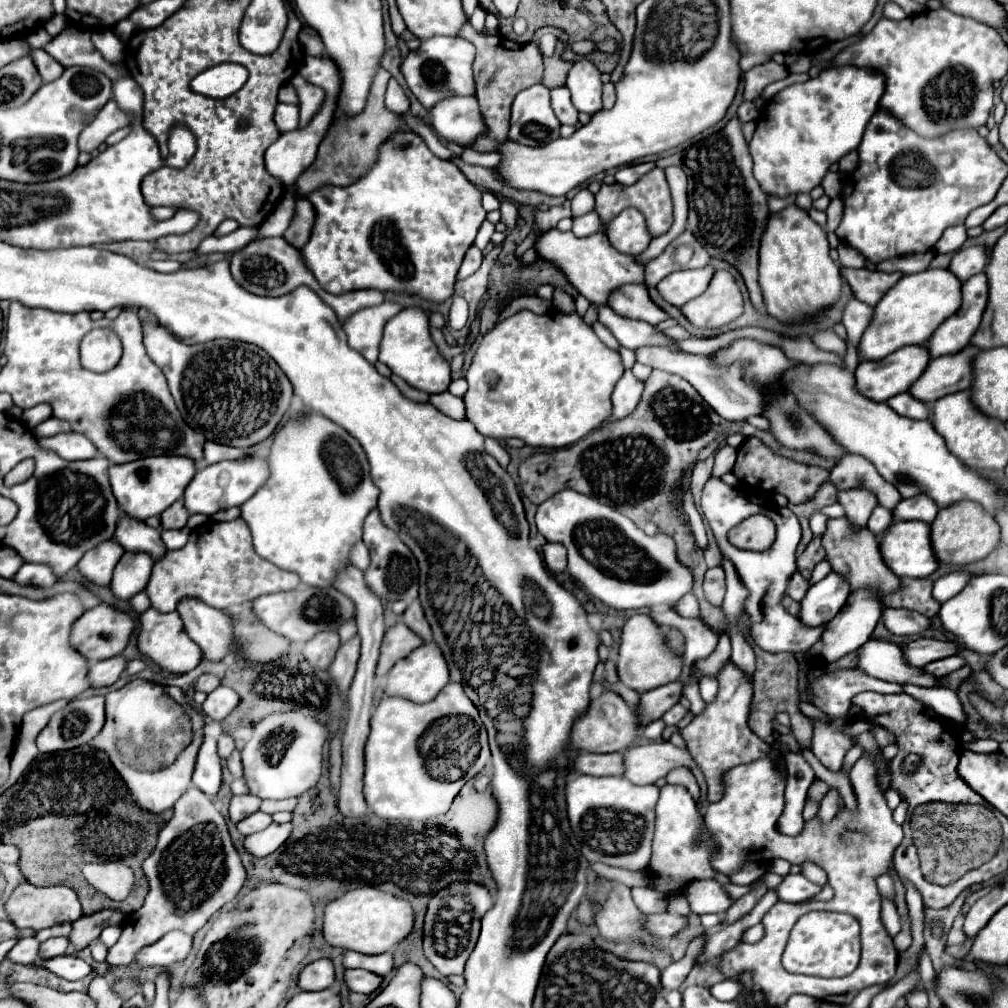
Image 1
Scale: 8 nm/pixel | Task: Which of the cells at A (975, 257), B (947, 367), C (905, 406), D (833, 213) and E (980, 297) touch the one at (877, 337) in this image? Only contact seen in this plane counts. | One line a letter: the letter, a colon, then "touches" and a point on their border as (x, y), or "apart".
A: touches (955, 275)
B: apart
C: apart
D: apart
E: touches (950, 316)

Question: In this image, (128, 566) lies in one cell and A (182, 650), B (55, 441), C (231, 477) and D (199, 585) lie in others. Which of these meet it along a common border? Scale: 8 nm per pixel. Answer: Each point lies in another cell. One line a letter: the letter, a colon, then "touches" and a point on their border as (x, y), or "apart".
A: apart
B: apart
C: apart
D: touches (150, 574)

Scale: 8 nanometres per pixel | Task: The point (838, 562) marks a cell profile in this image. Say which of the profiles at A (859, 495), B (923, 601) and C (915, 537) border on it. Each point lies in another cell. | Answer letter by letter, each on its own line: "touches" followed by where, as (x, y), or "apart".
A: touches (853, 522)
B: touches (894, 588)
C: touches (884, 560)

